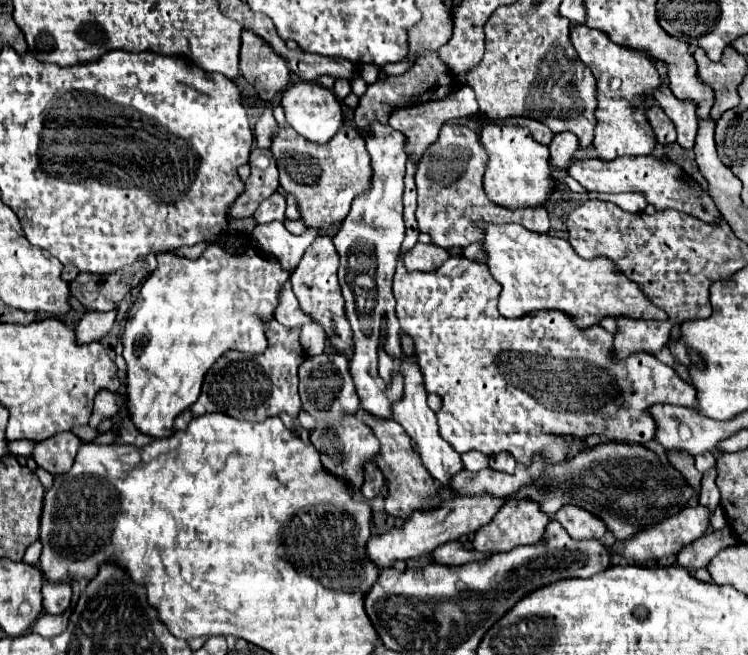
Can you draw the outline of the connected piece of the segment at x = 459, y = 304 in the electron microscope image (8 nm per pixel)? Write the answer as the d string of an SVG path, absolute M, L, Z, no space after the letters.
M407 160L407 175L405 175L405 195L403 195L403 203L405 203L405 225L407 225L407 235L405 241L401 245L401 253L397 259L401 261L396 267L395 279L393 279L393 295L397 299L397 319L401 323L401 329L405 333L409 333L415 341L417 347L417 355L419 355L419 367L423 371L423 379L425 379L425 389L429 393L437 393L443 399L443 407L437 411L437 421L439 421L439 435L443 439L447 439L447 443L451 443L455 447L457 453L467 453L467 451L481 451L487 457L507 451L511 453L517 463L521 465L531 465L531 457L535 455L543 455L543 459L551 461L551 463L559 463L565 459L567 455L567 447L569 447L569 439L567 437L575 437L575 439L587 439L587 435L607 435L609 441L623 441L623 443L647 443L655 437L655 421L651 419L651 415L647 415L649 407L653 407L655 403L675 403L675 405L687 405L691 407L695 403L695 387L691 387L689 383L685 383L669 365L663 365L661 361L657 361L655 355L637 351L631 357L621 357L621 361L617 357L613 357L613 335L609 335L603 327L591 327L589 331L579 331L573 321L569 319L569 315L559 313L559 311L545 311L545 313L535 313L535 315L525 315L521 319L507 319L503 315L499 315L497 311L497 297L499 297L499 283L495 279L491 279L491 273L487 265L471 261L467 257L449 257L441 267L437 267L435 271L413 271L407 273L407 269L403 265L403 253L407 253L419 237L419 225L415 219L415 207L417 207L417 191L415 191L415 165L413 161Z

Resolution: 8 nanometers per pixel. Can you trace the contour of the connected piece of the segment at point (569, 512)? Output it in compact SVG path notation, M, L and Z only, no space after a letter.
M565 505L553 515L573 539L601 539L607 529L593 513L575 505Z

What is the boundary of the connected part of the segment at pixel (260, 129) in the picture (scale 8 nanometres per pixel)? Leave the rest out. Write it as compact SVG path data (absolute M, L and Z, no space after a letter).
M264 109L254 128L258 147L262 149L269 149L272 143L271 137L277 129L278 124L273 116L272 110L269 112Z

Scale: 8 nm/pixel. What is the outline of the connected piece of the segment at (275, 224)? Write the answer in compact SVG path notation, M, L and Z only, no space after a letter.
M271 221L265 225L257 225L257 229L251 235L251 241L255 249L275 255L279 259L279 265L293 273L305 249L317 235L317 229L309 229L303 235L291 235L281 221Z

